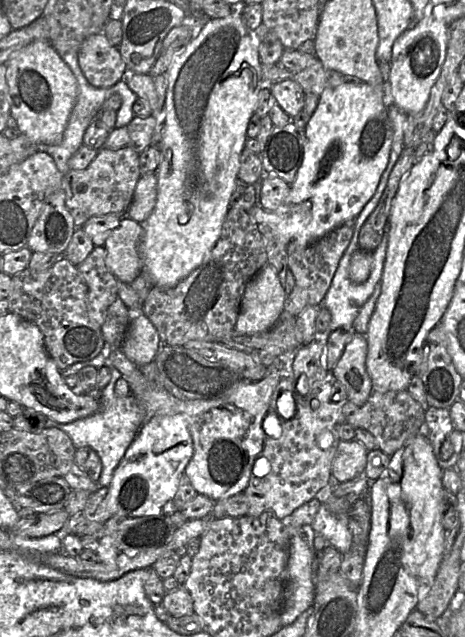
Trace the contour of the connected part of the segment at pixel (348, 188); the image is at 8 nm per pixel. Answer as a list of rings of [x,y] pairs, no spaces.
[[[355,79],[326,88],[305,128],[302,162],[285,202],[275,211],[264,210],[258,202],[247,213],[258,223],[269,226],[285,245],[307,245],[325,236],[344,223],[355,220],[373,197],[388,164],[392,127],[380,90]]]

